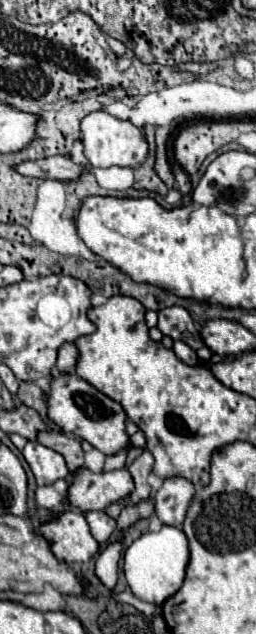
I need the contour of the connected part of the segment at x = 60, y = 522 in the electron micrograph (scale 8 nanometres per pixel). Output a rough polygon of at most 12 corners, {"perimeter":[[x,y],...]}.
{"perimeter":[[61,510],[39,526],[51,552],[67,564],[99,550],[79,510]]}

